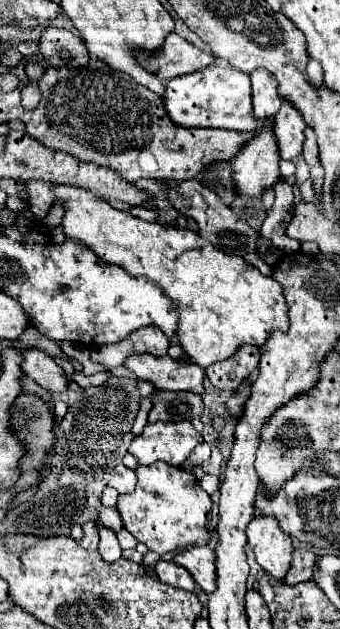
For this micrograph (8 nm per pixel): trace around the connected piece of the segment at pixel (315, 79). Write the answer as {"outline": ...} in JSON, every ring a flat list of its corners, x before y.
{"outline":[[310,59,308,71,310,71,310,85,314,85,314,89,318,89,322,85,322,67,318,65,318,61]]}

